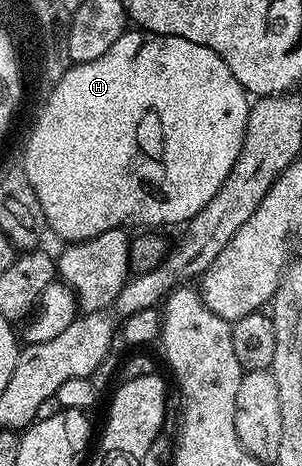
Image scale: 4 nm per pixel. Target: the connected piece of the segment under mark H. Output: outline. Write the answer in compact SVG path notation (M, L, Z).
M142 28L128 29L126 34L105 52L105 56L88 62L76 62L68 65L59 82L50 87L51 95L31 130L31 139L27 142L27 151L23 154L21 169L27 175L29 184L33 184L33 192L37 192L37 200L41 200L41 212L45 212L50 233L64 238L64 243L84 242L101 232L137 228L163 228L161 226L175 226L191 221L213 196L225 184L225 176L237 164L237 156L241 152L241 144L245 140L247 127L247 111L249 109L249 95L244 90L237 76L229 72L229 64L221 60L217 52L205 48L201 44L193 44L193 40L185 40L181 36L168 34L153 34Z

